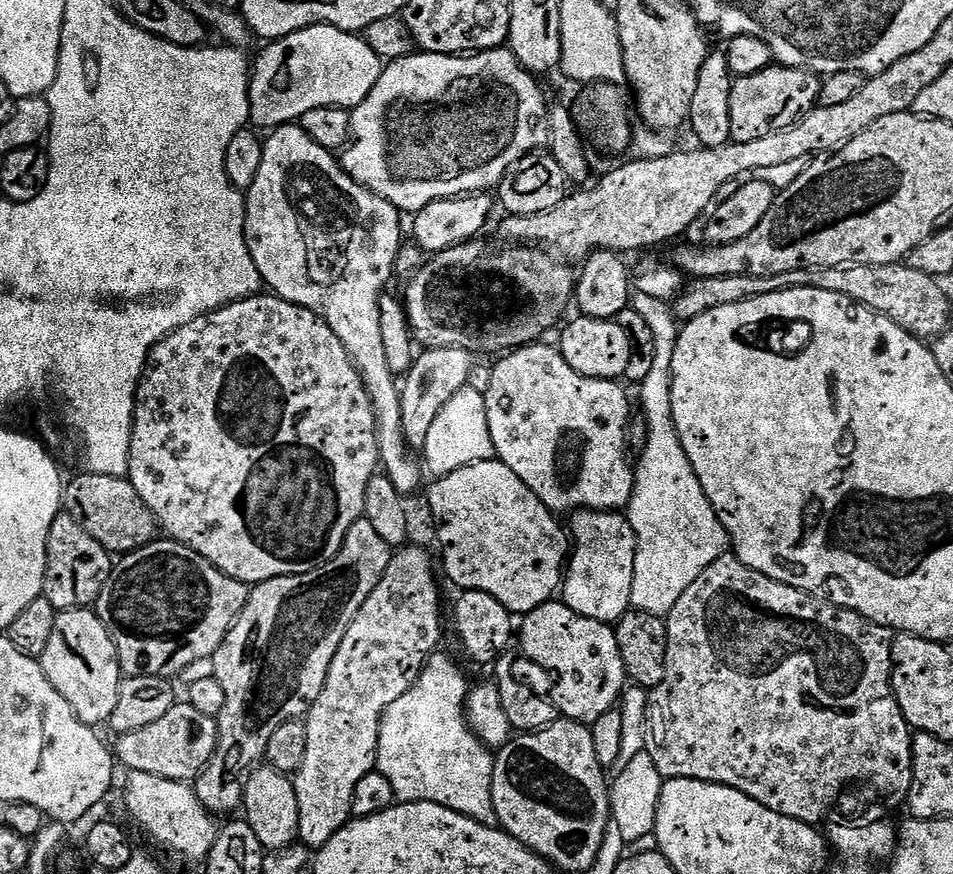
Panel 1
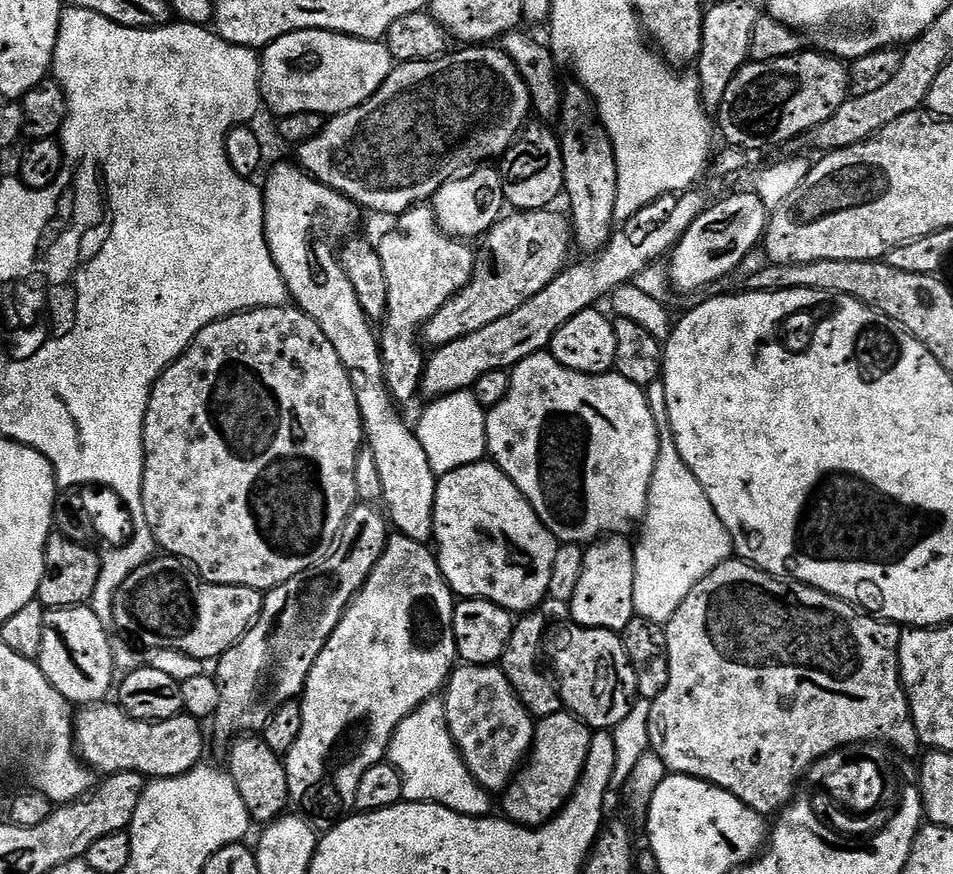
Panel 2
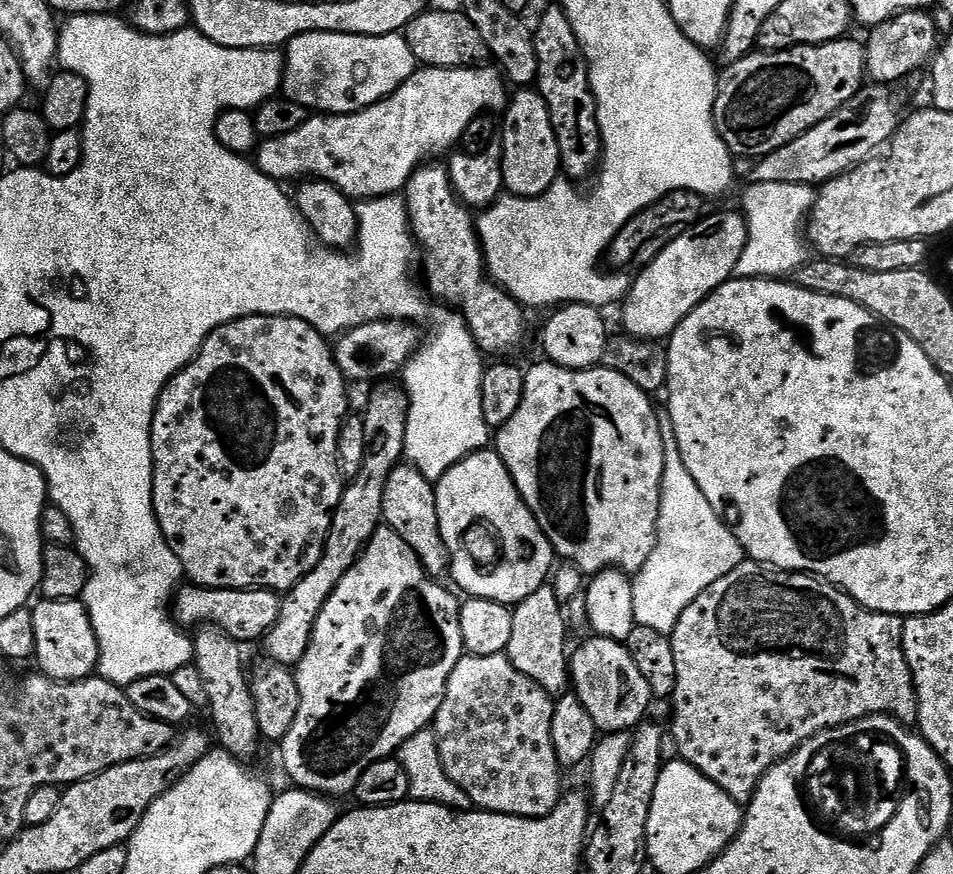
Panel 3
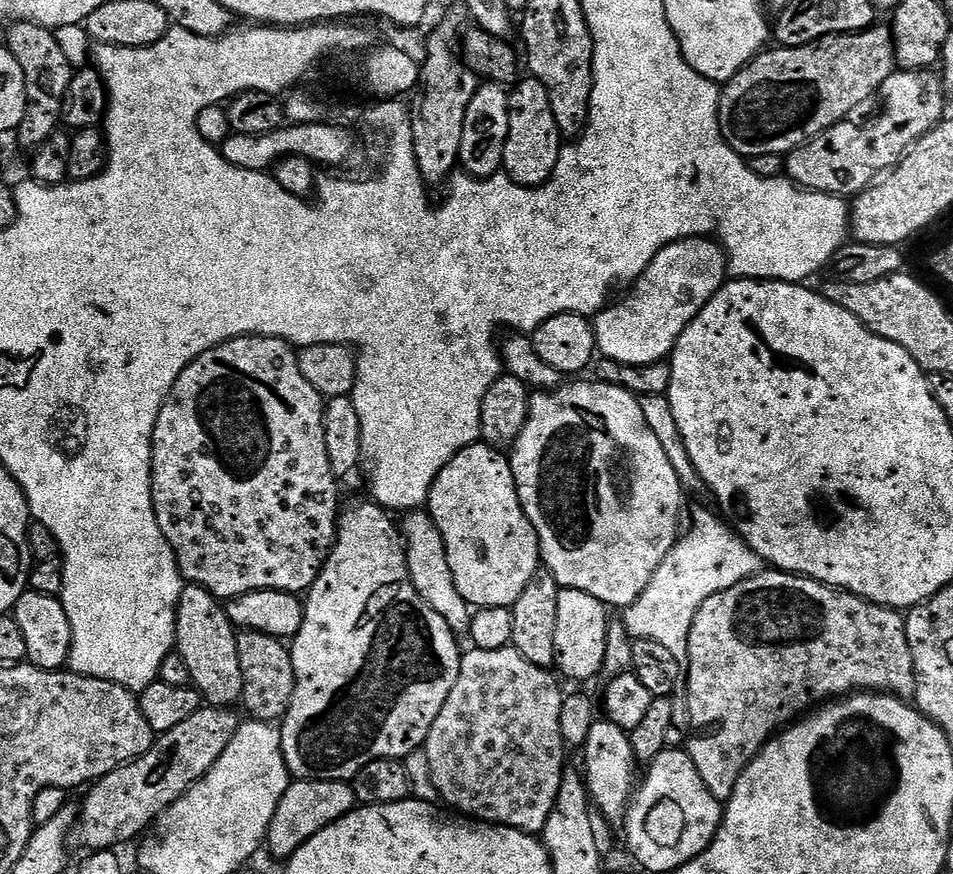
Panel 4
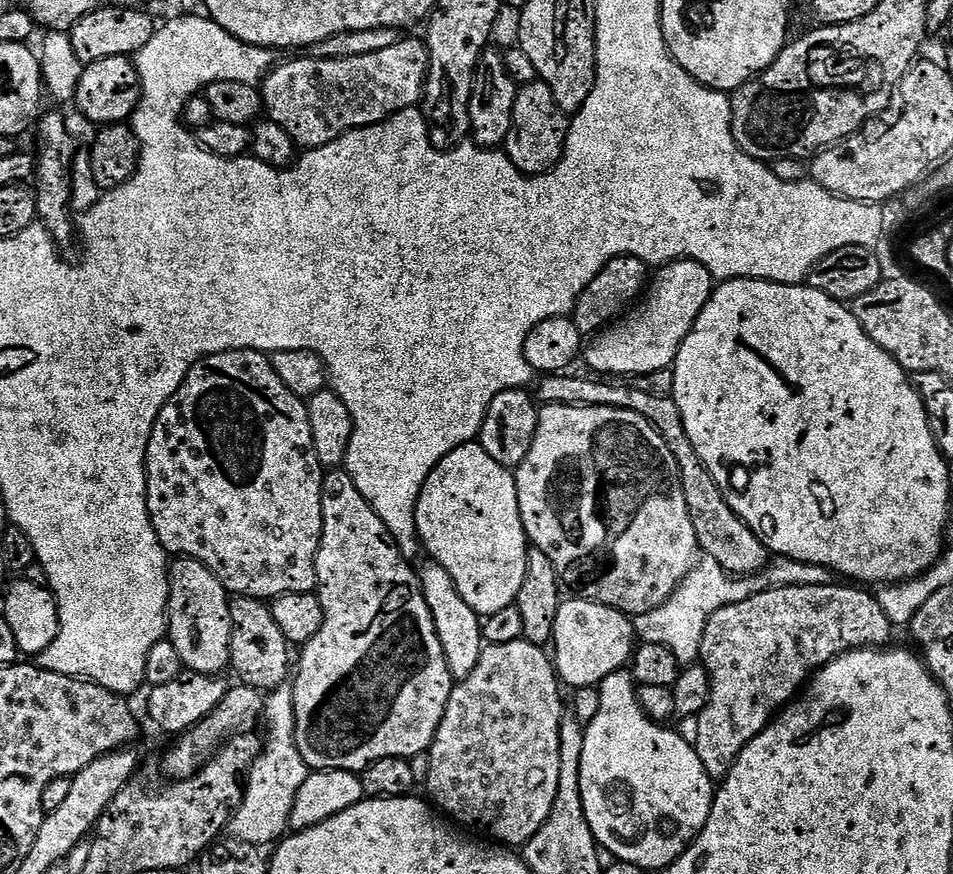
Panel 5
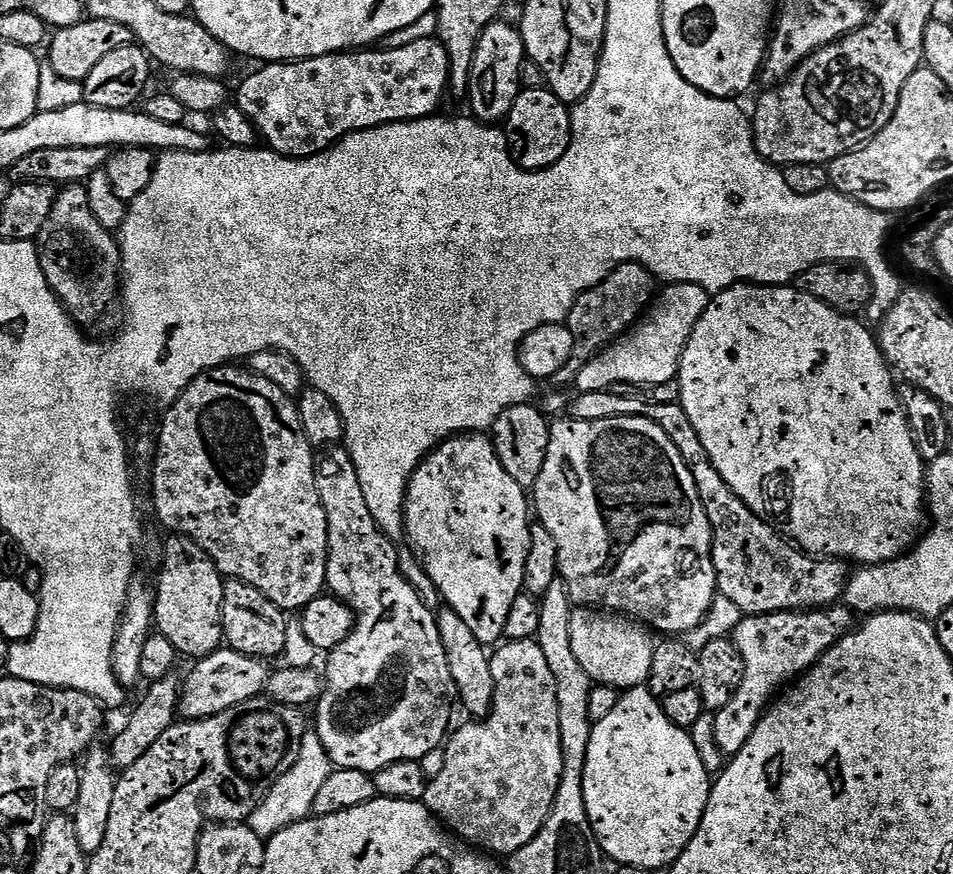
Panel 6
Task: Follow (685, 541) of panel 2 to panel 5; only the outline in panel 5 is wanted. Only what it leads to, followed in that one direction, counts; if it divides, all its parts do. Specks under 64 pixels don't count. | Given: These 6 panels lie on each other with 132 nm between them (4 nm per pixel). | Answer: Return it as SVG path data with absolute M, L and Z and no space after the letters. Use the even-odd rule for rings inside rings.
M700 558L674 590L674 594L670 594L666 603L658 606L658 610L650 610L646 614L635 617L636 639L640 644L666 646L666 650L670 650L670 654L678 658L681 666L695 664L700 659L702 634L706 622L710 622L710 618L718 614L722 606L734 606L734 602L746 602L746 598L754 594L762 594L767 588L826 586L833 583L833 580L833 573L827 568L803 564L797 560L776 558L755 576L731 576L726 570L722 570L722 566L718 566L718 562Z

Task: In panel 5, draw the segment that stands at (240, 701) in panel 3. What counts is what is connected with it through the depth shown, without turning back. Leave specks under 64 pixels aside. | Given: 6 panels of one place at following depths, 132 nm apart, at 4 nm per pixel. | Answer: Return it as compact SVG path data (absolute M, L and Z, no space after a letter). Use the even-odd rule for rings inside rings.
M180 558L171 565L168 630L166 638L178 650L189 672L220 676L229 671L230 658L230 594L224 583L197 560Z

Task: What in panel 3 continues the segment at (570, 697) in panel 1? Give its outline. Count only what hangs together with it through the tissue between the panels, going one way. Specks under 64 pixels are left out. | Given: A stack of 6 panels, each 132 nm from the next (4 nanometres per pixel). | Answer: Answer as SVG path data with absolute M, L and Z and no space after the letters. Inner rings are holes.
M593 635L580 649L570 656L572 674L571 691L586 706L586 714L594 718L597 729L601 733L628 732L645 719L648 707L654 704L650 686L646 686L646 678L638 666L634 666L634 658L630 658L627 647L621 641L611 640L605 636Z

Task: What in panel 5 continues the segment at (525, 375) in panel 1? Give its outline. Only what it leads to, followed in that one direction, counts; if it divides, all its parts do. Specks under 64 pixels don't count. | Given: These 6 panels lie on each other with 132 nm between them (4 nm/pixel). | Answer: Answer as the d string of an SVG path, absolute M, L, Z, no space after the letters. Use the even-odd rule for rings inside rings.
M546 404L539 409L537 432L529 453L515 469L516 489L518 490L518 510L522 514L524 533L528 535L532 548L542 550L550 562L554 562L554 570L558 574L561 585L568 588L573 597L582 600L593 600L599 604L610 606L624 613L629 618L646 614L650 610L658 610L674 594L674 590L686 578L688 571L698 559L700 543L694 534L694 522L690 522L690 506L686 506L684 483L678 470L678 462L674 454L670 454L670 446L660 437L660 432L646 418L628 408L611 408L610 406L562 406Z

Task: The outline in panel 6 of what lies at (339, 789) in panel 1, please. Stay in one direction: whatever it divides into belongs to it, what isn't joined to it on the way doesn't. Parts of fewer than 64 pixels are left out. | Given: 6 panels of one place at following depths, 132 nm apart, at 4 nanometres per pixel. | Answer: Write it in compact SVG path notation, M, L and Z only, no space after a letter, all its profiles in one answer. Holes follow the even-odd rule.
M347 447L321 448L315 453L315 457L316 493L320 499L320 505L326 510L326 518L328 519L328 578L326 588L331 595L343 600L356 613L356 624L338 647L327 653L328 665L322 668L322 687L319 699L314 705L314 711L316 711L314 731L316 737L322 742L322 746L326 746L326 754L336 768L349 768L350 770L375 774L378 770L382 770L382 766L390 766L390 762L419 761L426 754L430 754L430 750L441 747L445 743L450 732L448 723L452 720L452 704L454 708L454 689L450 678L450 666L446 662L446 650L442 646L442 638L438 634L436 612L426 607L420 595L414 590L414 586L410 586L410 582L406 582L406 578L400 569L400 559L396 553L397 545L382 535L379 526L370 514L370 509L366 507L366 496L362 494L362 482L358 482L358 470L350 458Z

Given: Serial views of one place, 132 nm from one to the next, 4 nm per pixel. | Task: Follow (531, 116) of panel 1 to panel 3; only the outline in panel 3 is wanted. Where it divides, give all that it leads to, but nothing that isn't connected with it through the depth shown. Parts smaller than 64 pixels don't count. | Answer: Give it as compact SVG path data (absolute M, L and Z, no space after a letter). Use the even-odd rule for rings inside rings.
M421 67L410 78L406 78L406 82L402 82L394 94L379 100L374 106L364 108L361 112L350 112L347 116L316 114L298 126L298 130L264 140L254 153L254 163L262 174L274 181L295 181L297 178L325 180L338 186L338 190L342 190L349 198L359 198L361 201L403 193L414 170L440 158L443 152L451 153L459 145L456 143L463 138L472 120L478 119L483 112L499 113L507 105L510 92L506 81L495 67L488 67Z

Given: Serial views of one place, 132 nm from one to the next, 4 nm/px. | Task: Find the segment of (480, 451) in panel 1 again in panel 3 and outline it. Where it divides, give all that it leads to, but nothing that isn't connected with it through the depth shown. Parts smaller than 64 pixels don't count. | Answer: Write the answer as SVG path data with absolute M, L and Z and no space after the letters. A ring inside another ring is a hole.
M459 311L436 312L432 316L432 329L428 337L423 337L416 352L408 359L402 369L402 387L408 394L408 425L406 426L406 446L404 454L407 463L430 481L438 481L450 466L467 458L471 452L481 451L485 447L484 423L482 412L482 380L486 369L485 357L482 355L473 329L459 316Z

